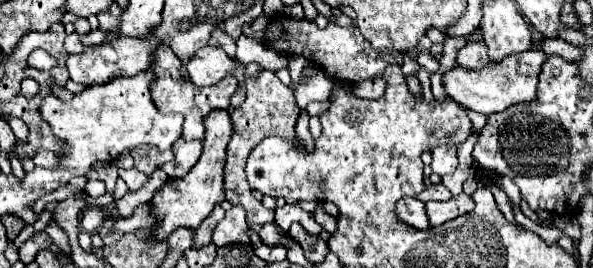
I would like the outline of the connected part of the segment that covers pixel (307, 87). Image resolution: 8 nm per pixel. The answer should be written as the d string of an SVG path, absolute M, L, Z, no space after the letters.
M319 72L317 76L307 78L303 84L299 84L299 86L295 88L299 108L305 110L309 102L327 100L329 94L331 94L331 88L333 88L333 80L329 80L323 72Z

